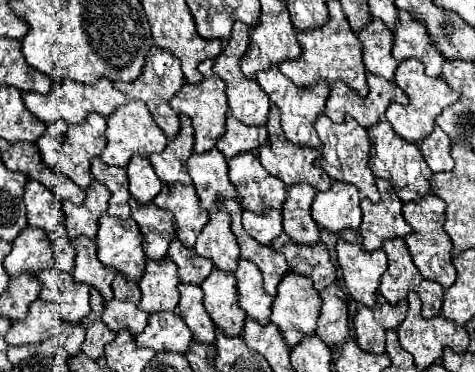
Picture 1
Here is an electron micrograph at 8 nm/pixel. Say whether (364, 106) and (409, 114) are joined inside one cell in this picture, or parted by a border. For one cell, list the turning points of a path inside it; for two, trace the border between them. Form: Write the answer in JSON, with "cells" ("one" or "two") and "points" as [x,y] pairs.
{"cells":"two","points":[[387,120],[386,111],[391,104],[404,106],[409,103],[408,96],[395,82]]}

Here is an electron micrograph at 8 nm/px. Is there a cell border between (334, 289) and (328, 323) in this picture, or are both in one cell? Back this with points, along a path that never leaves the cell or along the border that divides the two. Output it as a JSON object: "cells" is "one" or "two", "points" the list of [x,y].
{"cells":"one","points":[[332,299]]}

